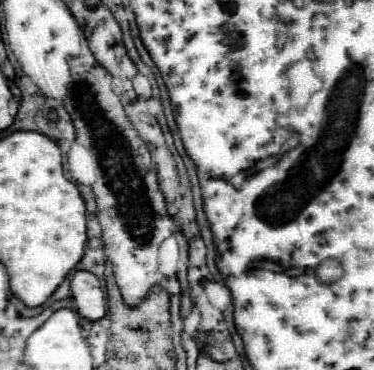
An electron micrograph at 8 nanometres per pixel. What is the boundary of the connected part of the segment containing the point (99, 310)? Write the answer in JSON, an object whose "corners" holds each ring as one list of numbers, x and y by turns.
{"corners":[[75,271,71,277,71,293,81,317,97,321,105,315,105,291,93,273]]}

